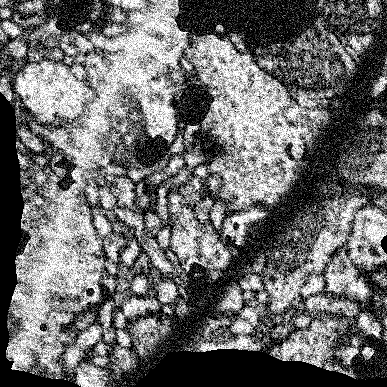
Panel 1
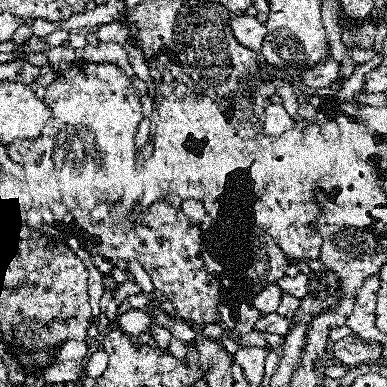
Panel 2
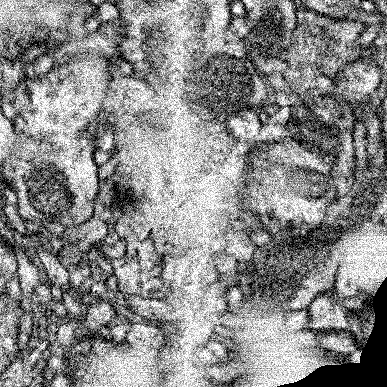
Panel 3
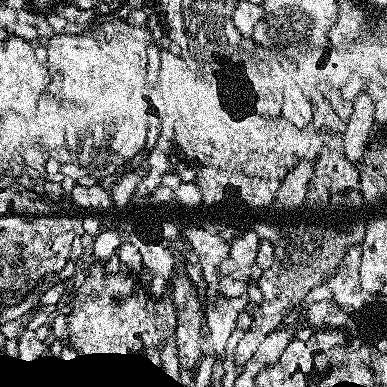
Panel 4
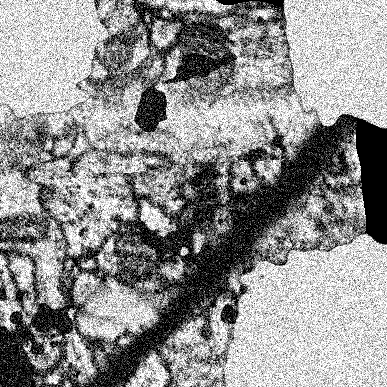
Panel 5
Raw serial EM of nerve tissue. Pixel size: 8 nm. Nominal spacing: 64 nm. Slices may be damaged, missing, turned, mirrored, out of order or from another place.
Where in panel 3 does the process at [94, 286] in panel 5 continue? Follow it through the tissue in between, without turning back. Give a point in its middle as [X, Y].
[227, 264]

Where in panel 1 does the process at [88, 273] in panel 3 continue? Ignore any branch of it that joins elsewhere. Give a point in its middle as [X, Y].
[154, 223]

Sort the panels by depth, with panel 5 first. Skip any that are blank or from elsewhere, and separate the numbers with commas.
5, 2, 4, 1, 3

